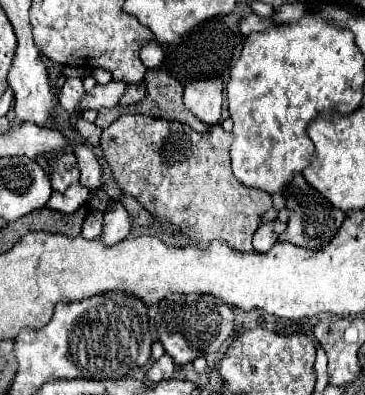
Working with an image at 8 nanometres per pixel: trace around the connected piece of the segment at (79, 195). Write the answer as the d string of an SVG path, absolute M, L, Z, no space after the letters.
M74 184L70 186L66 192L52 192L50 200L48 200L48 208L52 210L58 210L58 212L64 212L64 214L72 214L76 212L82 204L86 204L90 198L90 190L84 188L82 184Z

